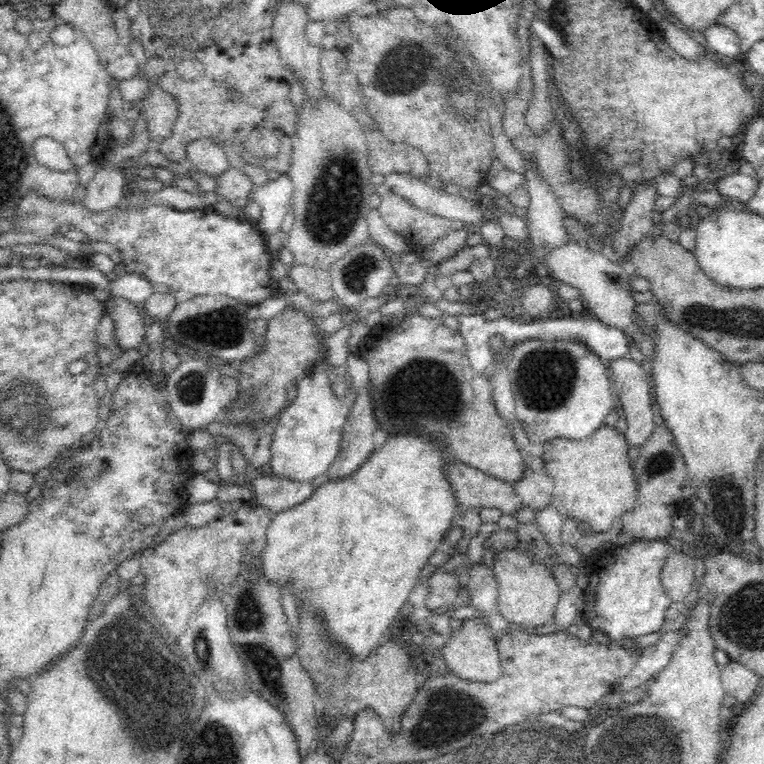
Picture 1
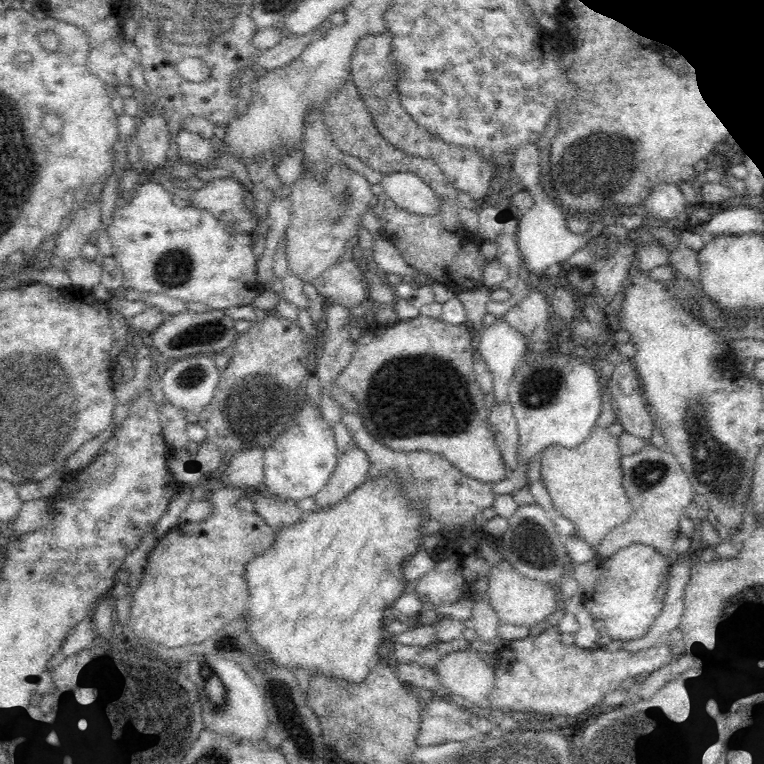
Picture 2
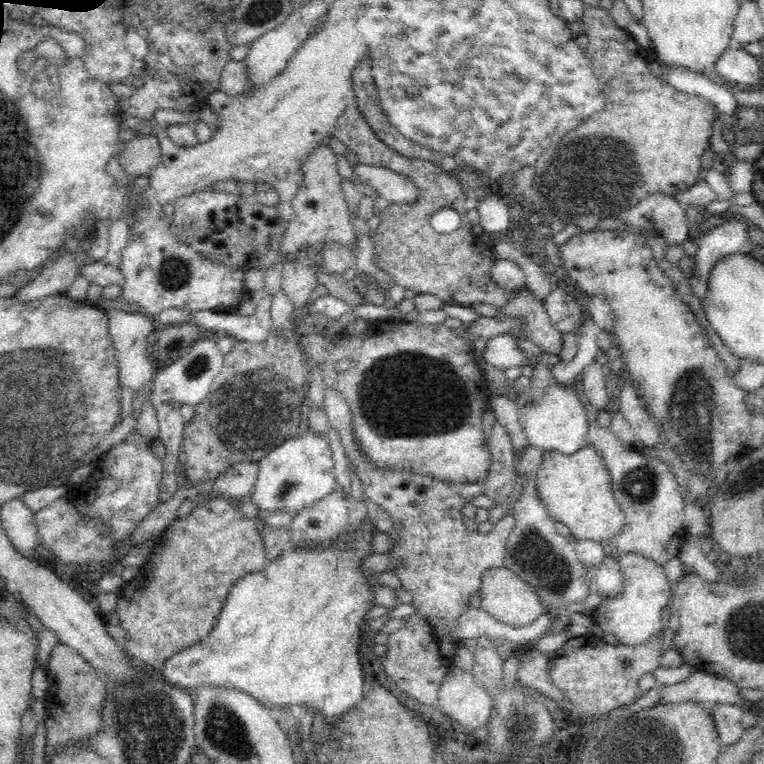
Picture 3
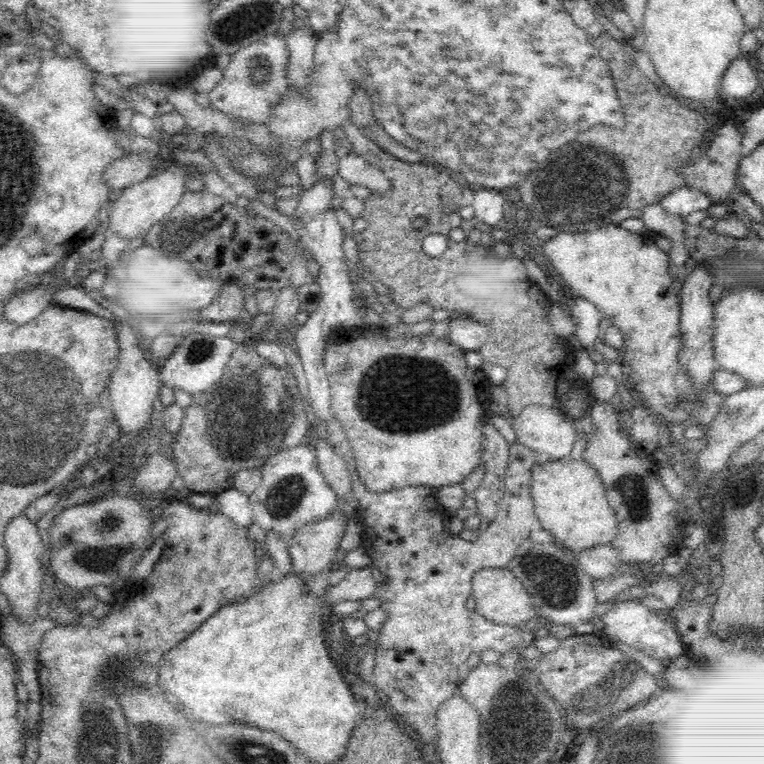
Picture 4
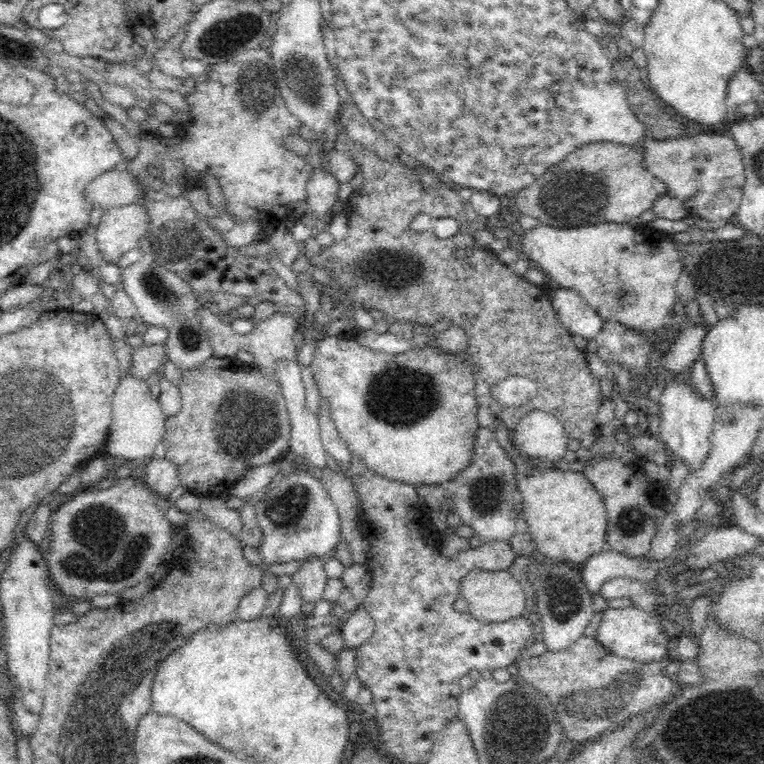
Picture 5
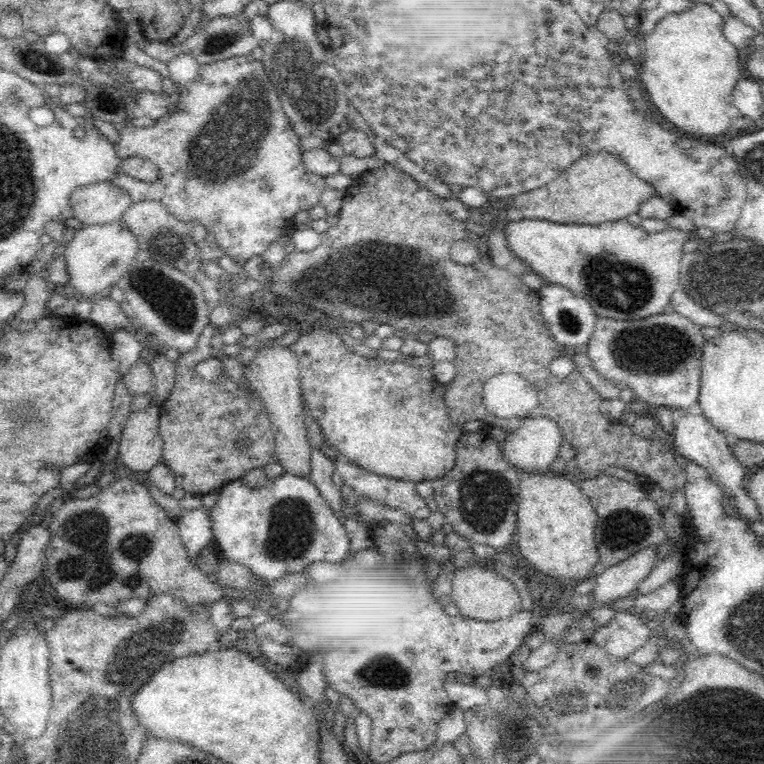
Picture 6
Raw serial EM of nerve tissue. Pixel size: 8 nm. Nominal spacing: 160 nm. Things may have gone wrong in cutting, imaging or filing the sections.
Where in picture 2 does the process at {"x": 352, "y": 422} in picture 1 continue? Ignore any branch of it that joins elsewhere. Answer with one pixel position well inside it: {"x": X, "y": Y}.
{"x": 351, "y": 471}

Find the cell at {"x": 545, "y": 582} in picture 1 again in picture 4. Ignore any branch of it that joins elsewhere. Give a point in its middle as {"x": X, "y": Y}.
{"x": 499, "y": 597}

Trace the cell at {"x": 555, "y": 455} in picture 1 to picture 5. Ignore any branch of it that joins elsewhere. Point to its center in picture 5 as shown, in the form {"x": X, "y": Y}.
{"x": 564, "y": 515}

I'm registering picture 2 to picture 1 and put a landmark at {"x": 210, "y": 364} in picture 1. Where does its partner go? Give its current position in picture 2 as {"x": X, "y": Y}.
{"x": 210, "y": 364}

